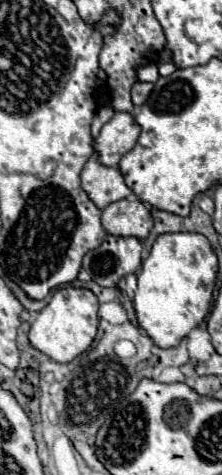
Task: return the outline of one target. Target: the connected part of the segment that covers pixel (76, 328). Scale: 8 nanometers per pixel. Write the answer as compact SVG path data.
M77 287L57 289L51 301L47 303L47 307L37 313L37 319L31 325L29 331L31 345L57 363L73 361L77 355L85 353L91 347L97 335L97 327L99 327L97 309L99 309L99 301L89 289L77 289Z

